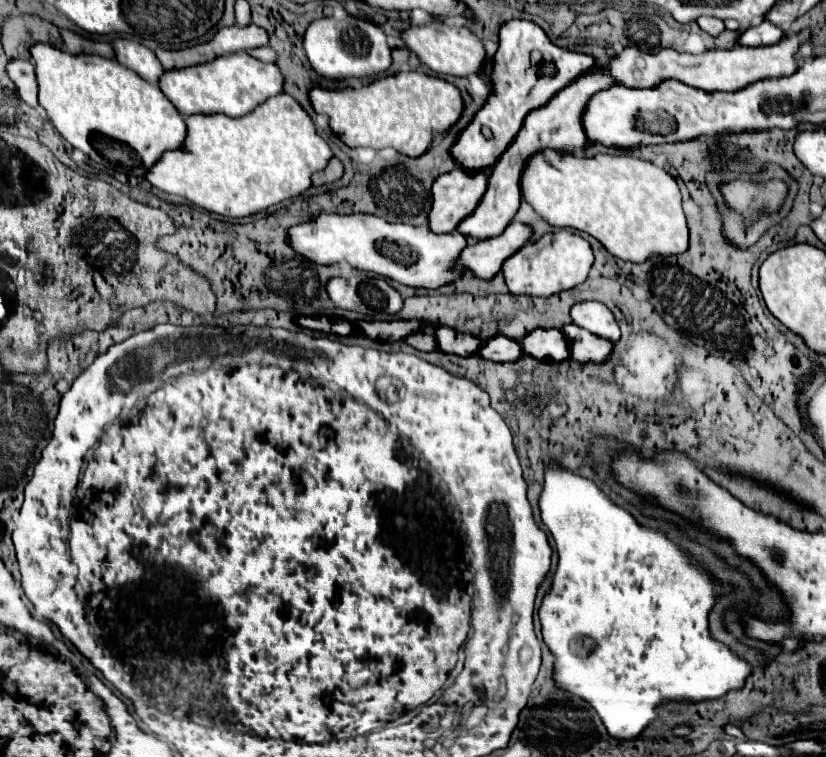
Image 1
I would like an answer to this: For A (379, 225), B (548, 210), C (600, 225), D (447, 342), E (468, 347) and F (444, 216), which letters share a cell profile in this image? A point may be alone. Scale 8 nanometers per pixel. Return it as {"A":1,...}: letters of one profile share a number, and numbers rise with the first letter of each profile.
{"A":1,"B":2,"C":2,"D":3,"E":3,"F":4}

